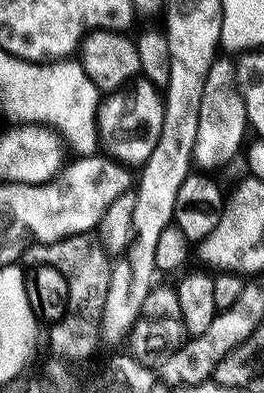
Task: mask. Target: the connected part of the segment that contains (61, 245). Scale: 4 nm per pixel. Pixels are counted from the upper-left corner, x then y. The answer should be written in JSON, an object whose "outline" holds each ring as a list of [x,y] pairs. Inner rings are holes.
{"outline":[[[93,233],[69,234],[55,242],[35,242],[22,253],[21,261],[30,268],[54,266],[68,282],[68,308],[61,320],[53,323],[49,330],[51,348],[62,357],[59,359],[69,359],[66,357],[70,354],[70,342],[80,341],[82,334],[97,335],[102,329],[102,305],[110,283],[111,255]]]}

